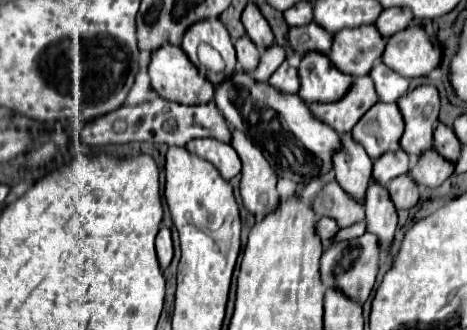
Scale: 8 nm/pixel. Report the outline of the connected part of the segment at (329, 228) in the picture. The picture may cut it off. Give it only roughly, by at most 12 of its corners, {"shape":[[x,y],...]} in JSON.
{"shape":[[330,217],[318,221],[318,235],[330,241],[338,233],[336,221]]}

